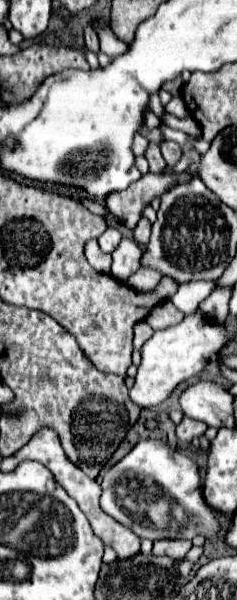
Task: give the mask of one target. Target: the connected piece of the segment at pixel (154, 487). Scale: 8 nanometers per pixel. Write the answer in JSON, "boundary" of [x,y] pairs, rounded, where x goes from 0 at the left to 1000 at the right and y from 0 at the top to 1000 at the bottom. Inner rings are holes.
{"boundary":[[[586,735],[511,772],[468,778],[435,802],[426,845],[477,865],[561,882],[595,898],[814,898],[823,892],[899,895],[924,885],[924,868],[865,842],[840,815],[840,782],[823,768],[764,752],[730,752],[688,735]],[[544,788],[620,792],[612,802],[553,802]]]}

